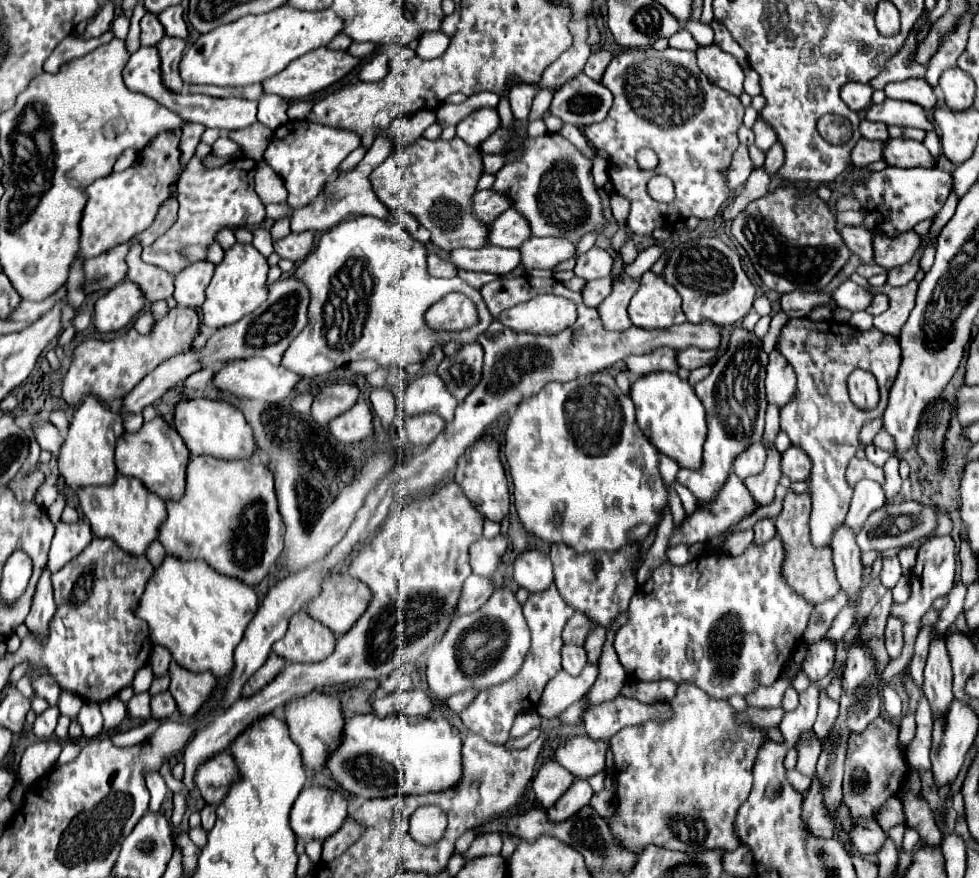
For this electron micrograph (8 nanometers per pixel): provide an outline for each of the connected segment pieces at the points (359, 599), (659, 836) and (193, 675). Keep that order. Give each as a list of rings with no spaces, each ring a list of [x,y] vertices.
[[[331,574],[321,582],[321,592],[305,610],[335,634],[343,634],[363,614],[367,600],[371,600],[371,592],[363,582],[345,574]]]
[[[691,682],[679,684],[675,698],[667,700],[665,704],[669,704],[671,712],[673,712],[673,716],[669,720],[649,720],[649,722],[639,724],[639,726],[627,726],[627,728],[623,728],[621,732],[617,732],[609,740],[611,752],[615,756],[615,782],[617,782],[617,792],[615,792],[617,794],[615,796],[617,814],[609,820],[611,830],[621,840],[621,844],[627,844],[627,848],[631,848],[635,852],[641,852],[643,846],[647,846],[647,844],[657,844],[657,846],[663,846],[663,848],[669,848],[669,850],[681,850],[681,852],[691,850],[691,846],[693,848],[701,848],[701,850],[707,850],[707,848],[725,848],[725,850],[731,852],[731,850],[735,850],[741,844],[741,840],[735,834],[737,810],[743,804],[743,800],[747,800],[747,796],[751,792],[751,786],[753,786],[753,764],[755,764],[755,758],[757,758],[757,752],[761,750],[761,746],[765,742],[769,742],[769,736],[767,736],[765,728],[753,726],[753,722],[747,724],[747,722],[737,720],[737,710],[727,700],[711,698],[711,696],[707,696],[707,692],[703,692],[701,688],[697,688]]]
[[[175,662],[169,666],[169,676],[169,692],[173,694],[179,712],[185,716],[193,716],[215,688],[215,676],[211,672],[191,672]]]

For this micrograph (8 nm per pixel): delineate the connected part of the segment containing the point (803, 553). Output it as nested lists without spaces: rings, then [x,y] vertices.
[[[789,490],[785,500],[783,500],[783,510],[777,516],[777,530],[779,530],[779,536],[785,542],[785,548],[787,548],[787,560],[785,560],[785,568],[783,568],[785,580],[805,600],[813,600],[815,604],[821,604],[821,602],[831,600],[839,592],[839,582],[837,582],[837,576],[835,576],[831,550],[827,550],[827,548],[817,550],[809,542],[810,515],[811,502],[809,492],[795,494],[793,490]]]

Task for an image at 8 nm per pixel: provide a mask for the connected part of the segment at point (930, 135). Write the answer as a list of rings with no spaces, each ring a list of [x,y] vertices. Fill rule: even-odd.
[[[927,132],[927,138],[923,140],[923,144],[927,146],[927,150],[933,152],[933,156],[937,158],[941,154],[941,140],[937,136],[937,132]]]

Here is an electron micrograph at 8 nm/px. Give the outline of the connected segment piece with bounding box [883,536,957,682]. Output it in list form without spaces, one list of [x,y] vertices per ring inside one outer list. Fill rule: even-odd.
[[[933,536],[933,538],[927,538],[921,546],[919,546],[919,554],[917,554],[917,564],[913,568],[913,592],[911,592],[911,598],[905,602],[905,604],[893,604],[891,606],[891,616],[899,618],[903,622],[903,652],[899,658],[895,658],[883,672],[883,682],[887,682],[887,678],[891,678],[893,674],[901,672],[909,662],[911,662],[911,656],[913,656],[913,648],[915,648],[915,640],[917,640],[917,634],[921,630],[921,618],[925,616],[925,612],[931,608],[933,600],[935,598],[941,598],[941,596],[947,596],[955,584],[955,540],[951,536]]]

